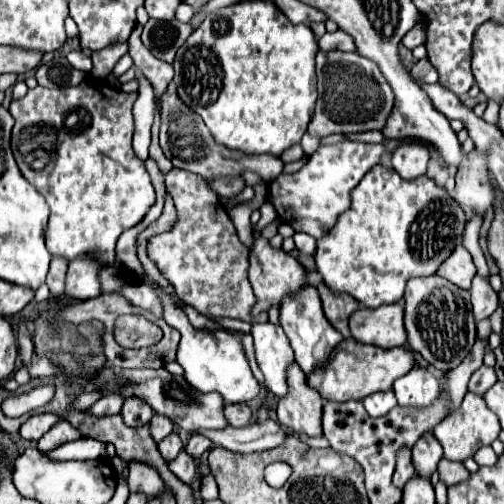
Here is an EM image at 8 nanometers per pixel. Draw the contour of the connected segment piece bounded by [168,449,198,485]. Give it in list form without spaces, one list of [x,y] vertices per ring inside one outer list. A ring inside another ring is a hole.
[[[182,449],[180,451],[180,457],[172,459],[172,463],[168,463],[168,469],[184,483],[192,483],[192,479],[196,477],[198,473],[198,467],[196,467],[196,461],[192,457],[188,457],[188,453]]]

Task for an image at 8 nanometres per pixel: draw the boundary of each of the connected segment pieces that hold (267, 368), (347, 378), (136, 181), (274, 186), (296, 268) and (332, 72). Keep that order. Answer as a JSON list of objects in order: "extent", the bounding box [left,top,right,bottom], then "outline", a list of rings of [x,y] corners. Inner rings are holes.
[{"extent":[250,321,294,395],"outline":[[[270,321],[254,323],[250,335],[254,337],[256,363],[264,373],[264,385],[276,395],[286,395],[286,367],[292,363],[294,353],[290,349],[288,337],[280,325]]]},{"extent":[308,341,414,401],"outline":[[[344,341],[340,349],[324,363],[324,367],[316,367],[312,375],[308,375],[308,385],[316,389],[328,401],[350,401],[350,399],[364,399],[376,391],[392,389],[392,383],[406,375],[414,367],[414,357],[410,351],[402,347],[394,349],[380,349],[372,345],[362,345],[354,341]]]},{"extent":[10,77,156,265],"outline":[[[88,77],[80,85],[64,89],[44,89],[38,85],[10,103],[10,113],[16,119],[12,129],[12,151],[26,181],[46,197],[50,207],[46,247],[52,255],[70,261],[82,253],[94,253],[102,263],[112,265],[120,233],[140,223],[154,203],[156,197],[150,175],[144,161],[138,159],[132,149],[134,101],[136,93],[124,93]]]},{"extent":[268,141,386,239],"outline":[[[338,141],[336,145],[320,145],[298,173],[280,175],[268,185],[268,199],[276,207],[280,221],[292,225],[294,231],[320,239],[332,229],[336,217],[350,207],[350,191],[374,165],[382,163],[384,153],[386,149],[374,143]]]},{"extent":[248,233,308,313],"outline":[[[260,233],[254,237],[254,245],[250,249],[250,267],[248,267],[248,275],[250,275],[250,283],[254,287],[254,293],[258,297],[258,303],[254,307],[254,313],[260,311],[268,311],[272,305],[280,305],[284,295],[294,295],[298,293],[302,287],[308,285],[306,279],[306,271],[304,267],[284,249],[274,249],[270,245],[268,239],[264,239]]]},{"extent":[308,51,394,137],"outline":[[[318,51],[316,75],[318,75],[318,99],[308,125],[310,133],[326,137],[332,133],[370,131],[384,127],[394,105],[394,93],[380,75],[380,69],[374,61],[358,55],[356,51],[354,53]]]}]

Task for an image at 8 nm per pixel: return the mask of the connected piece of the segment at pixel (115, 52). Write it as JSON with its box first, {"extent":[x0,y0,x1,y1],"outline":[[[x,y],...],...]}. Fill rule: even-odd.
{"extent":[92,43,128,79],"outline":[[[114,43],[110,47],[104,47],[100,51],[92,53],[92,61],[94,61],[94,69],[92,75],[98,79],[104,79],[116,65],[116,61],[128,51],[128,43]]]}

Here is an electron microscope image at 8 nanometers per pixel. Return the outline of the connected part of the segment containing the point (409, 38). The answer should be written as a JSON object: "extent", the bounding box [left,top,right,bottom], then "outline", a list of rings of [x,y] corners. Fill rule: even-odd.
{"extent":[402,23,426,49],"outline":[[[416,23],[416,25],[404,35],[404,39],[402,39],[404,47],[408,47],[408,49],[414,49],[414,47],[422,45],[424,41],[426,41],[426,31],[424,31],[424,25],[422,25],[422,23]]]}

